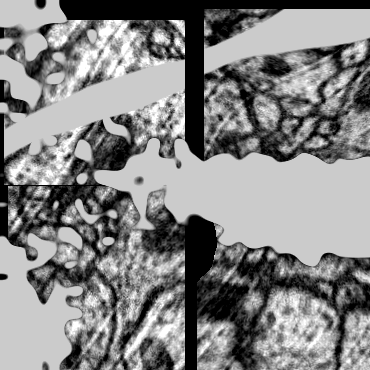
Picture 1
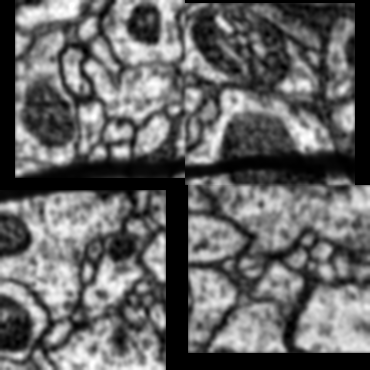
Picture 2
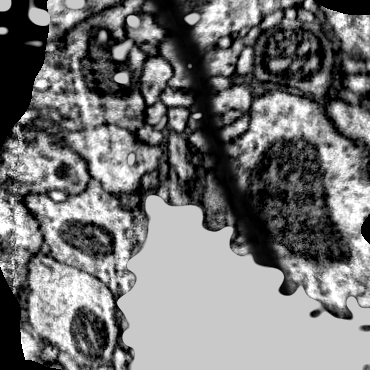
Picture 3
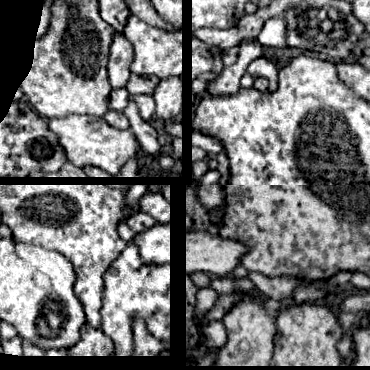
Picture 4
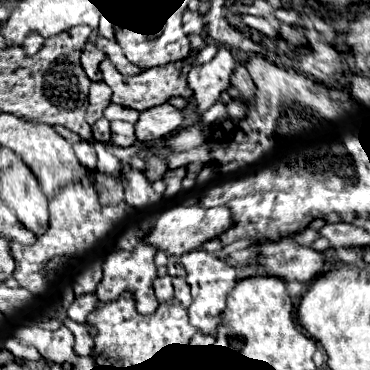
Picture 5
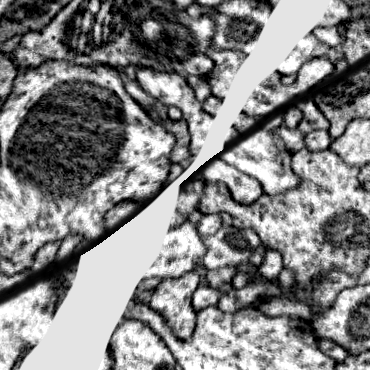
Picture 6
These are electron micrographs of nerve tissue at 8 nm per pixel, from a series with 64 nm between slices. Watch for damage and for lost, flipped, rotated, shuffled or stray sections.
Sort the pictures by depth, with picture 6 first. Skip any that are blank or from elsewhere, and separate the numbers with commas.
6, 2, 5, 3, 4, 1

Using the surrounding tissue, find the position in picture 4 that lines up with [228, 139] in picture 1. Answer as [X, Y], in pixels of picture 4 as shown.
[213, 147]

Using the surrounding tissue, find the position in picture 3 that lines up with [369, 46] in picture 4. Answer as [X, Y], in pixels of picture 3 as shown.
[338, 70]

